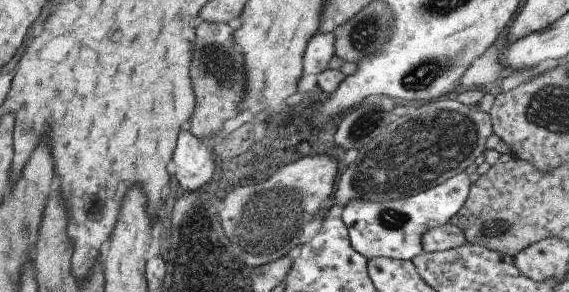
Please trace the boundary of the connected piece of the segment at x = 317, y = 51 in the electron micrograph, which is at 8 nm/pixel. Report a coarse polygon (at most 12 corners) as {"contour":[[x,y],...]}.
{"contour":[[334,33],[307,43],[303,73],[326,71],[334,56]]}

